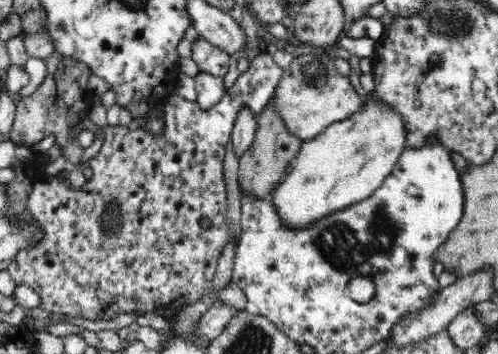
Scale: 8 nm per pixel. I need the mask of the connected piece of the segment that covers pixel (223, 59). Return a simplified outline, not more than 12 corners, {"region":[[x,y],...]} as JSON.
{"region":[[205,38],[192,42],[201,71],[223,78],[229,54]]}

